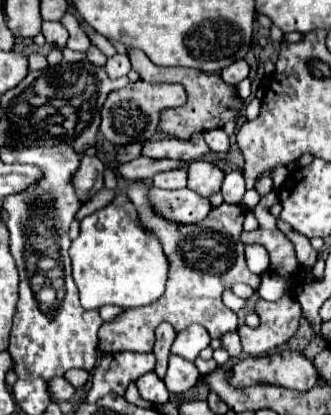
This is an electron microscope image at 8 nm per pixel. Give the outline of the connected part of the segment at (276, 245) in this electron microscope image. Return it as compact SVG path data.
M270 191L266 197L260 199L260 203L254 207L256 219L258 219L258 229L250 231L250 233L242 233L242 243L244 245L262 245L266 247L268 255L270 255L270 271L284 277L284 279L292 279L298 277L302 265L296 259L294 247L292 243L282 235L282 231L276 227L276 217L272 217L268 213L268 207L276 203L276 193Z

